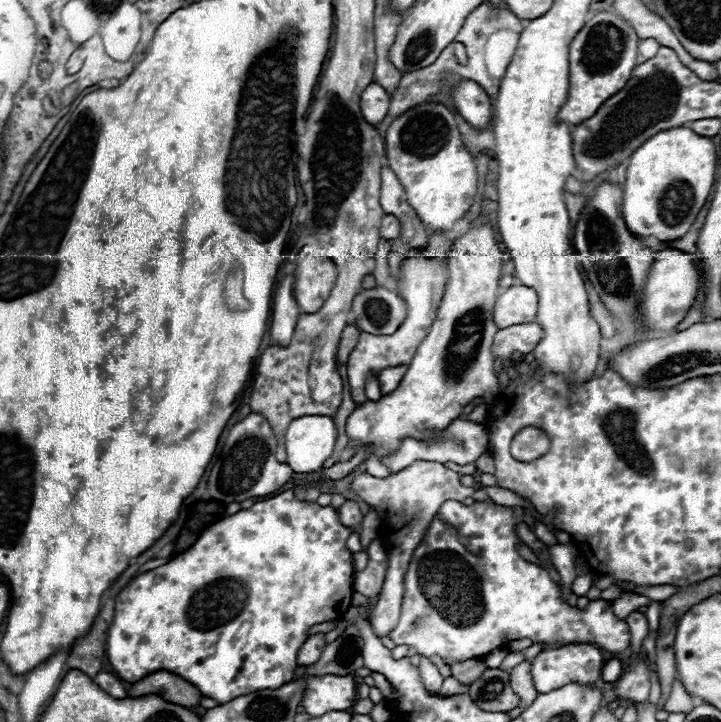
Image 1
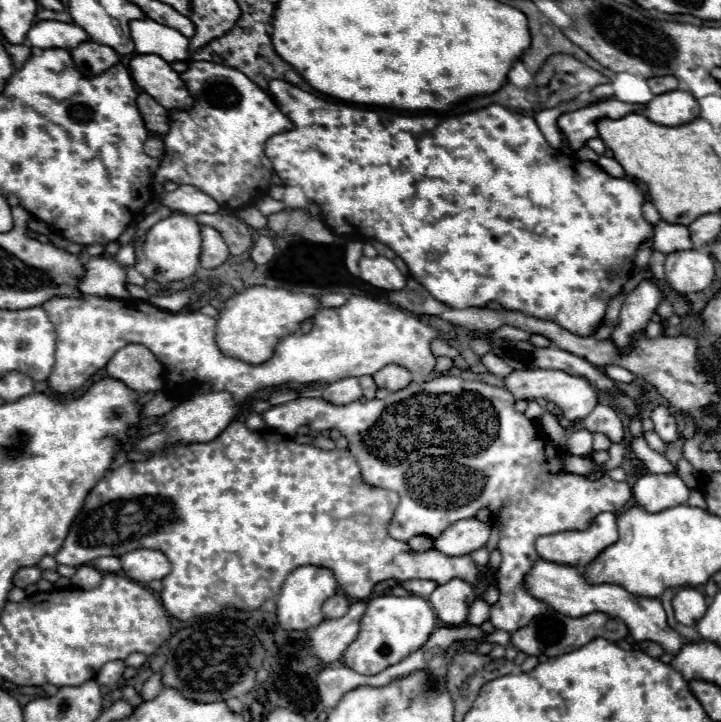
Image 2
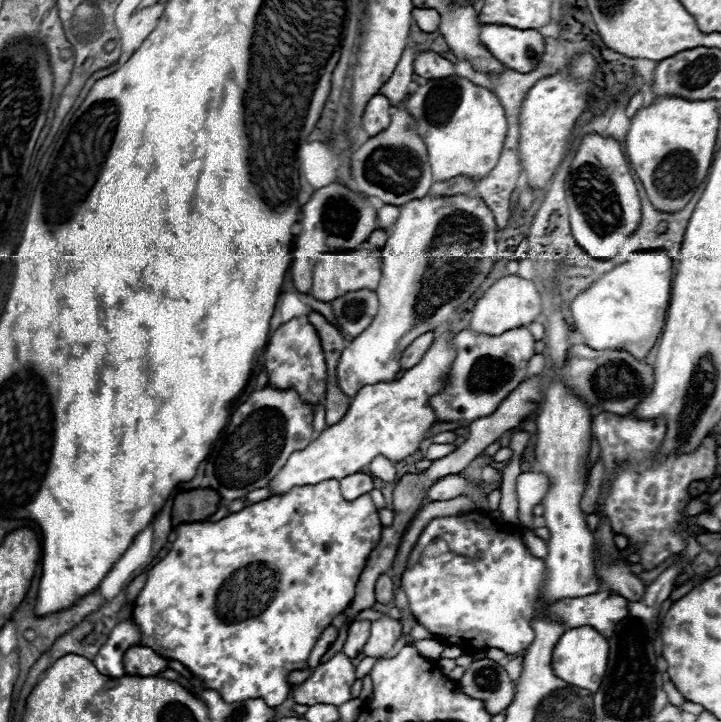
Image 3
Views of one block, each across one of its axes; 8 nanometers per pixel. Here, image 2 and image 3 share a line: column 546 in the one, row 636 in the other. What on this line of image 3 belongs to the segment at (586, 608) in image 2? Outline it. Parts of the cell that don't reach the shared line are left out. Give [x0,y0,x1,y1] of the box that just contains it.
[552,626,608,692]

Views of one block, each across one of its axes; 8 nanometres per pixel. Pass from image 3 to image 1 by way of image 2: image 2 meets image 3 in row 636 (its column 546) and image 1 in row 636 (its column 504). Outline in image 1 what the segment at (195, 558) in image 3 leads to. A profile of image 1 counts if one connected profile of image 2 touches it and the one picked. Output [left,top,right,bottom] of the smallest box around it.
[106,490,354,704]

